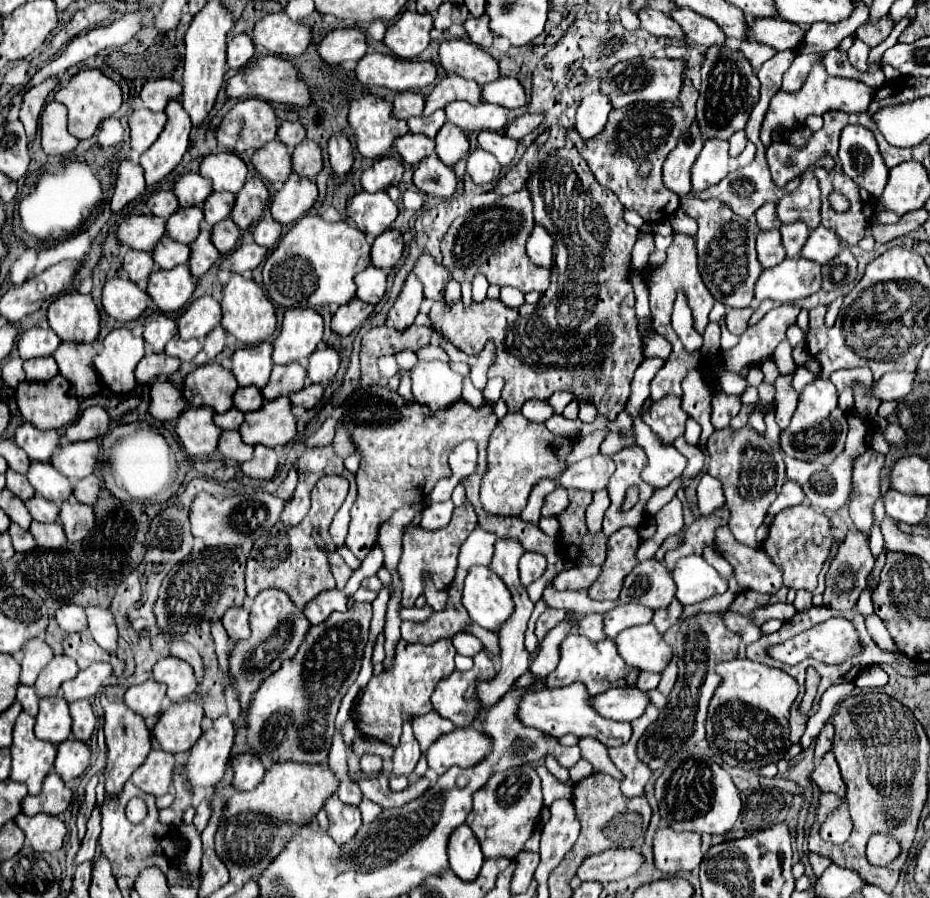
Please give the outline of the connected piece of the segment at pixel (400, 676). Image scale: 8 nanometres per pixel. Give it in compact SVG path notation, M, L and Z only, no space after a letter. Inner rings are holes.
M449 639L437 641L433 645L399 641L393 667L387 673L383 671L381 675L371 677L369 685L363 689L357 701L355 723L359 731L365 733L367 737L377 737L383 743L397 747L403 719L409 715L415 717L433 711L431 705L433 689L437 687L439 679L445 679L445 675L451 675L451 671L455 669L453 657L455 657L455 647Z

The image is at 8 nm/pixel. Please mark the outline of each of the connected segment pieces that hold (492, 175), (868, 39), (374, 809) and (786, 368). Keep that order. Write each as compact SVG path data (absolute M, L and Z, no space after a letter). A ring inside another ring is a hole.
M475 149L467 157L467 173L477 185L487 185L495 179L499 179L501 167L495 161L495 157L483 149Z
M889 15L883 17L881 21L877 23L865 23L865 27L859 27L859 39L863 43L867 43L869 47L875 47L879 45L883 39L887 39L887 35L891 33L893 29L893 21L889 21Z
M363 799L361 805L359 805L359 811L361 811L361 817L363 817L363 823L373 823L379 815L381 815L381 807L371 803L369 799Z
M785 338L775 349L775 362L782 375L792 374L796 364L792 357L793 348Z

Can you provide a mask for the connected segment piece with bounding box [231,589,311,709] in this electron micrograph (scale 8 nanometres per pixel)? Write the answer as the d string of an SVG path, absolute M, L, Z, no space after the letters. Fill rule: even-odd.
M265 589L255 597L251 605L249 623L251 623L251 637L243 641L243 647L235 647L231 651L231 677L237 681L235 691L241 699L243 709L249 705L261 681L269 677L273 671L277 671L283 659L291 659L297 653L299 645L303 643L311 627L303 611L297 609L295 603L291 603L291 597L279 589Z

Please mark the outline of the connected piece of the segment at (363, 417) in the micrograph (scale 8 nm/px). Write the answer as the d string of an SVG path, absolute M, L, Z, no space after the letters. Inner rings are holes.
M371 385L363 393L353 393L345 401L345 417L343 419L345 419L347 433L351 435L351 441L363 451L359 471L355 473L359 495L357 495L355 505L351 507L351 523L349 523L349 533L345 539L345 545L353 551L353 555L359 561L363 561L367 557L369 549L375 545L381 523L385 523L403 505L415 505L415 503L425 501L425 497L429 497L433 485L439 479L451 477L447 457L453 451L453 447L463 443L465 439L473 439L479 447L479 452L486 454L491 431L495 429L495 423L497 423L491 403L487 403L479 409L473 409L469 403L457 401L455 407L451 405L451 409L431 411L425 405L407 403L397 393L389 391L387 385ZM367 399L373 399L373 407L367 407Z

